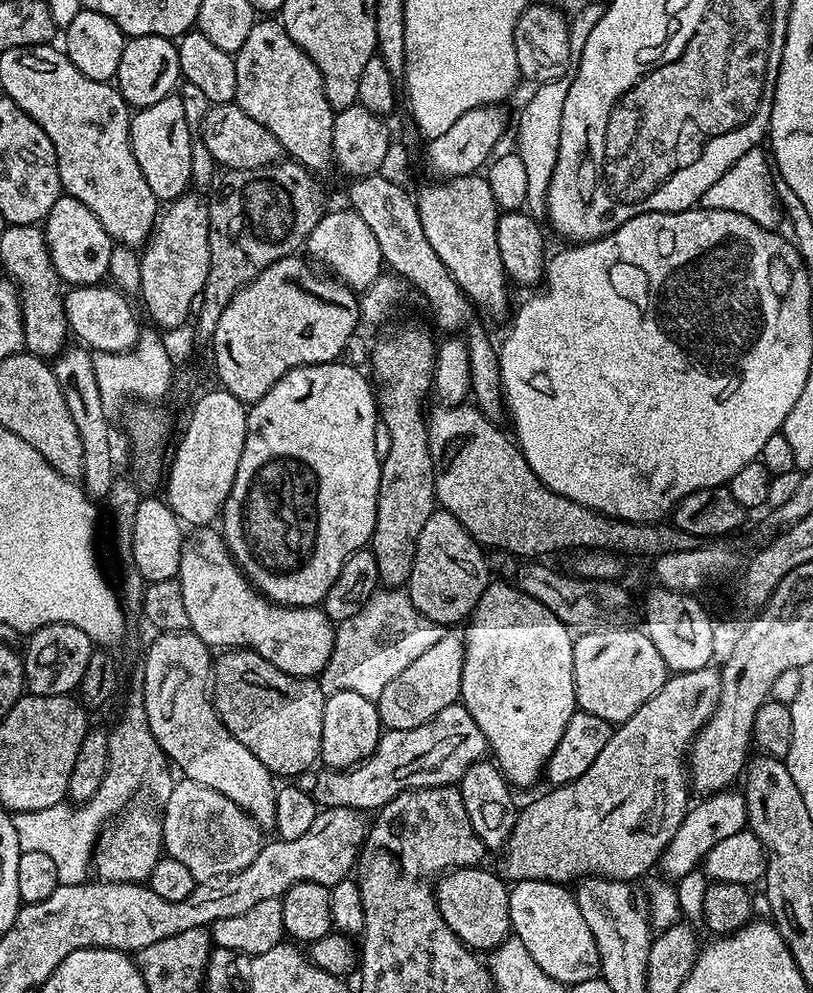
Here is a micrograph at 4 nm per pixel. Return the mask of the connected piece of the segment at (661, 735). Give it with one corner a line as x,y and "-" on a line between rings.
709,666
702,670
690,670
689,672
677,672
669,675
666,683
658,690
658,694
654,694
654,698
647,700
629,720
624,721
623,724
613,731
610,742
606,742
606,746
602,746
602,751
598,754
598,758
594,758
590,770
586,770
586,774
582,774
582,778
578,778
569,784
553,787
551,790
548,790
552,792
538,797
537,800
530,801
525,808
523,805
519,809
516,825
508,839
507,849
501,855
505,856
500,860
500,868
498,867
499,875
503,876
505,881
508,882
548,880
550,883
568,886
573,882
579,882
590,876
603,876
605,880
636,882
639,876
646,875
651,868
655,869
660,863
660,855
664,853
666,846
670,846
670,838
674,838
674,834
678,834
678,826
682,826
682,822
688,817
688,809
690,807
690,799
688,800
690,773
686,763
688,753
696,735
704,729
708,719
716,713
719,701
720,674
715,667

